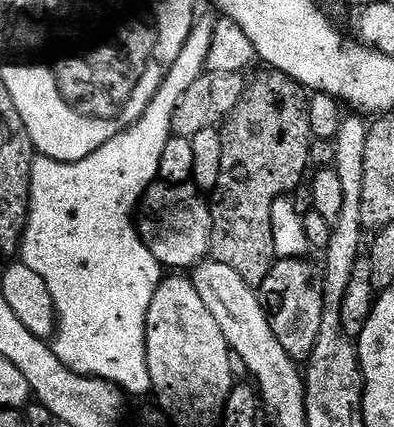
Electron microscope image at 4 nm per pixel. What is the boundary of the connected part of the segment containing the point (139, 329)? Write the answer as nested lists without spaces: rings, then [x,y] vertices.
[[[137,128],[124,130],[122,134],[115,136],[115,140],[107,140],[107,144],[103,144],[103,148],[91,152],[91,156],[78,162],[60,162],[40,156],[34,157],[29,177],[29,218],[25,221],[25,232],[21,236],[19,247],[20,261],[27,268],[31,268],[31,272],[35,272],[35,276],[39,276],[43,280],[43,284],[47,286],[47,292],[51,292],[54,312],[57,314],[56,333],[51,339],[55,356],[59,356],[59,360],[63,364],[67,364],[67,368],[71,368],[71,372],[82,374],[88,378],[101,378],[129,396],[145,393],[148,395],[153,389],[151,372],[147,368],[145,329],[147,328],[147,312],[151,308],[151,300],[163,277],[163,267],[155,260],[155,256],[149,250],[149,245],[141,237],[135,218],[133,222],[133,213],[136,212],[140,202],[142,205],[150,187],[158,181],[159,156],[163,156],[166,135],[164,133],[140,134],[139,131],[140,129]]]

